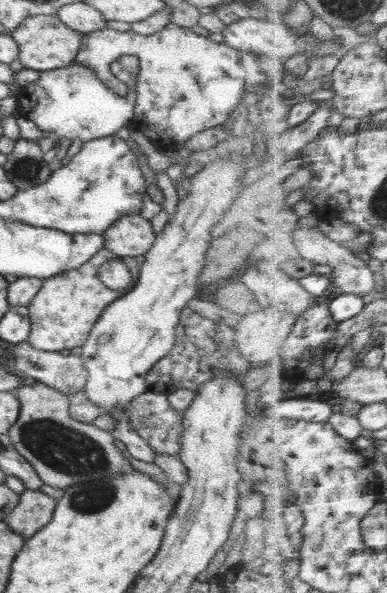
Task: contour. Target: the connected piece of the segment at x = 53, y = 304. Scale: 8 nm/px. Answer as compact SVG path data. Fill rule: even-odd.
M103 247L78 269L60 272L58 275L44 279L38 294L28 305L31 329L27 342L42 351L60 352L64 349L82 347L104 309L116 299L128 295L136 285L141 266L138 265L135 257L120 258L132 274L131 284L127 288L114 291L100 281L100 266L117 258L112 250Z

